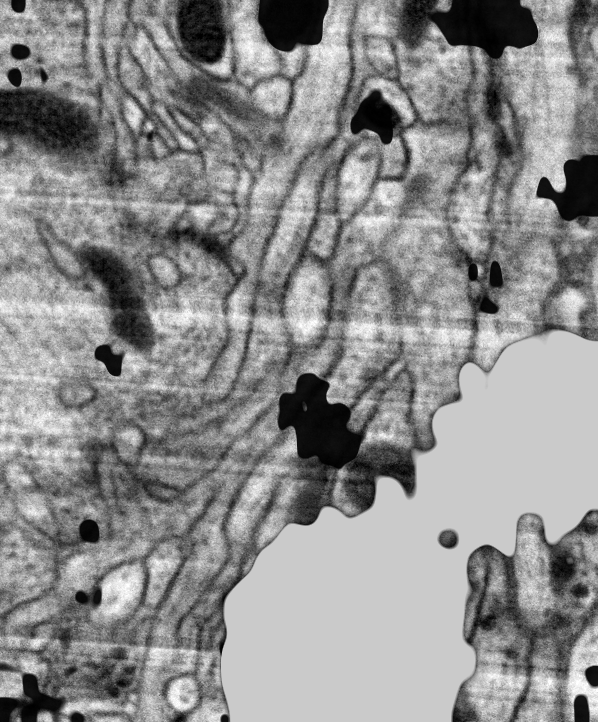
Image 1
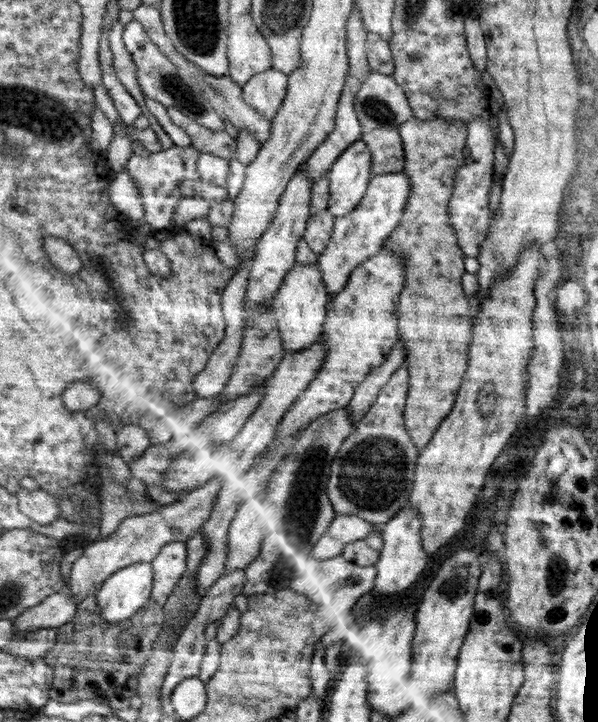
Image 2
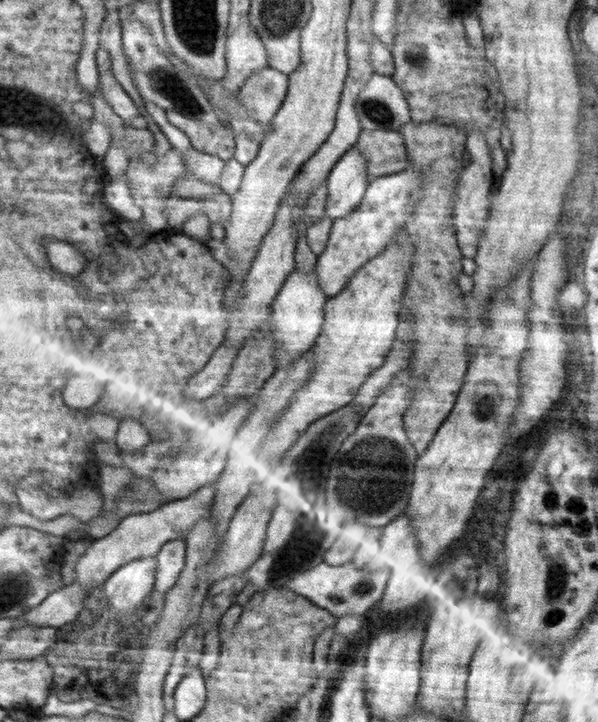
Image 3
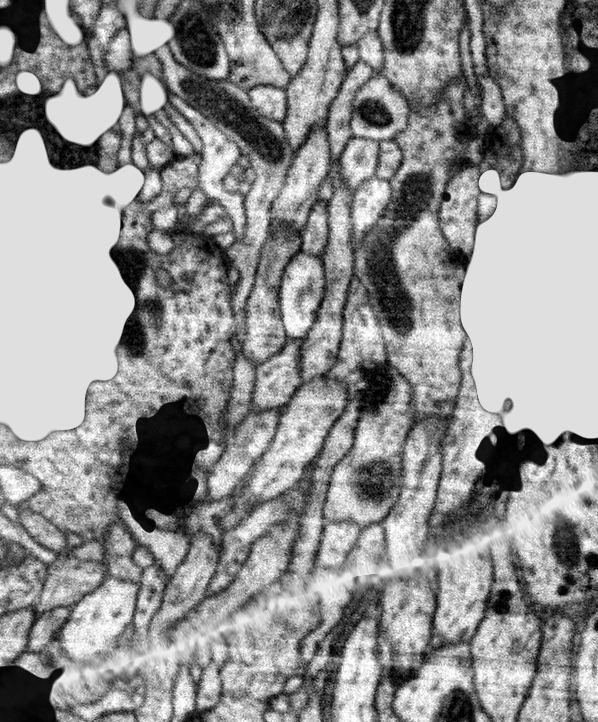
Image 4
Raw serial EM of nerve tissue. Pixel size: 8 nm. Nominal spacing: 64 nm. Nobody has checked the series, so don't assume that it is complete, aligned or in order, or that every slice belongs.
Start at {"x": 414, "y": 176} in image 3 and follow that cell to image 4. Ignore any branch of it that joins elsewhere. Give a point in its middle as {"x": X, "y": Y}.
{"x": 369, "y": 202}

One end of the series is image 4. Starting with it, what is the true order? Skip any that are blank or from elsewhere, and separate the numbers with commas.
4, 1, 2, 3

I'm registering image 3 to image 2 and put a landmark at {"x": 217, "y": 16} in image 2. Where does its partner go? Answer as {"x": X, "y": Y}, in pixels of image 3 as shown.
{"x": 216, "y": 17}

